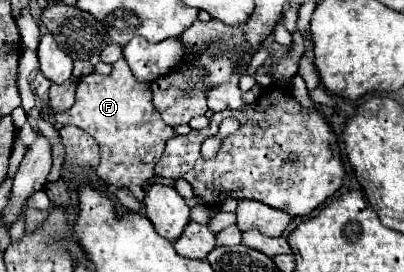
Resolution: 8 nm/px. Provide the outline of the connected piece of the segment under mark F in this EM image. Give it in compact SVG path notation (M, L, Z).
M118 59L112 65L110 75L84 75L78 81L76 101L74 105L56 115L60 125L76 125L88 135L92 135L100 147L100 165L96 169L98 177L106 185L126 187L136 201L142 201L146 189L150 187L150 179L154 177L154 165L158 163L164 145L170 137L178 133L164 125L162 117L152 105L152 89L150 83L140 83L134 79L128 63Z

